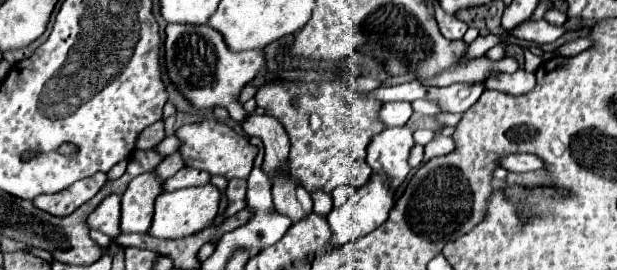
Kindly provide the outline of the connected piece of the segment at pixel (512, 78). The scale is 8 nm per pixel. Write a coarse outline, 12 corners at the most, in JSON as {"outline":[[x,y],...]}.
{"outline":[[534,73],[490,75],[486,89],[522,95],[534,89]]}

